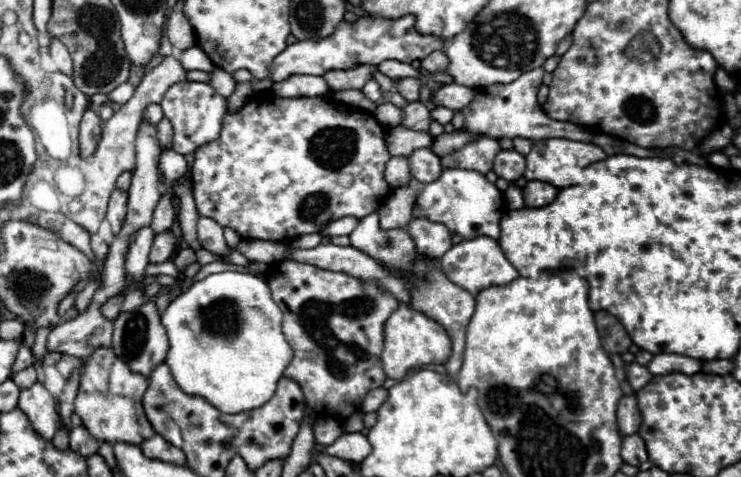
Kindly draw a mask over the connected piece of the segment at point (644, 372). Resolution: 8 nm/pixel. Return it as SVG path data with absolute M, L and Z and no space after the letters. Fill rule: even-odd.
M631 363L629 369L627 369L627 379L629 379L629 383L631 383L631 387L633 387L635 391L639 391L641 387L645 387L651 377L653 377L653 375L651 375L651 371L649 371L645 365Z

